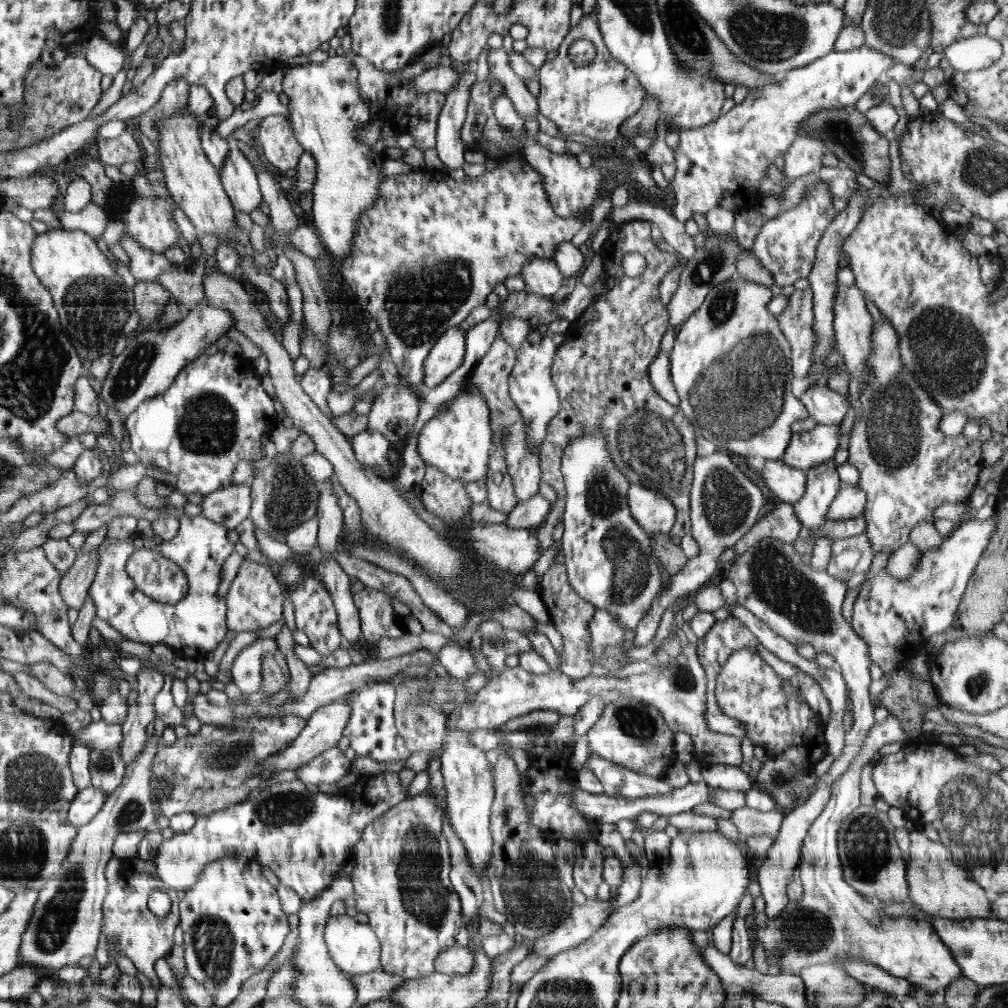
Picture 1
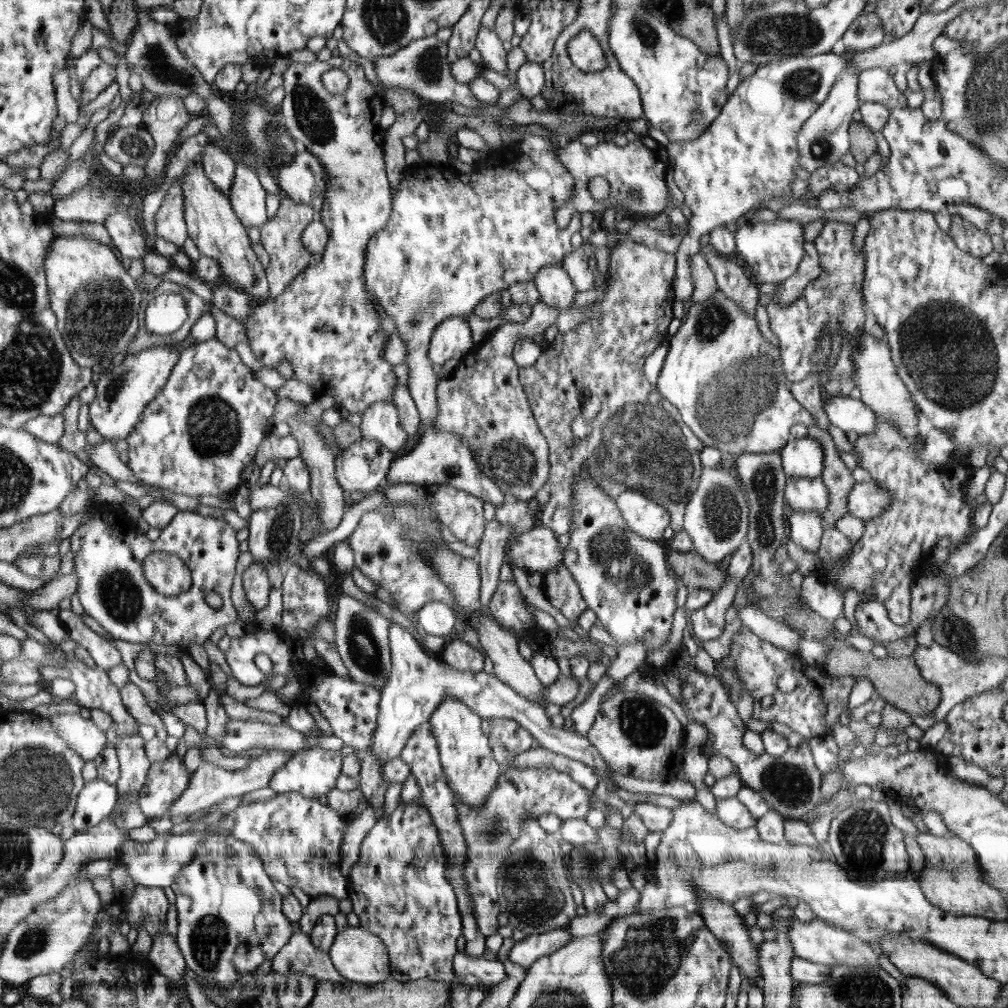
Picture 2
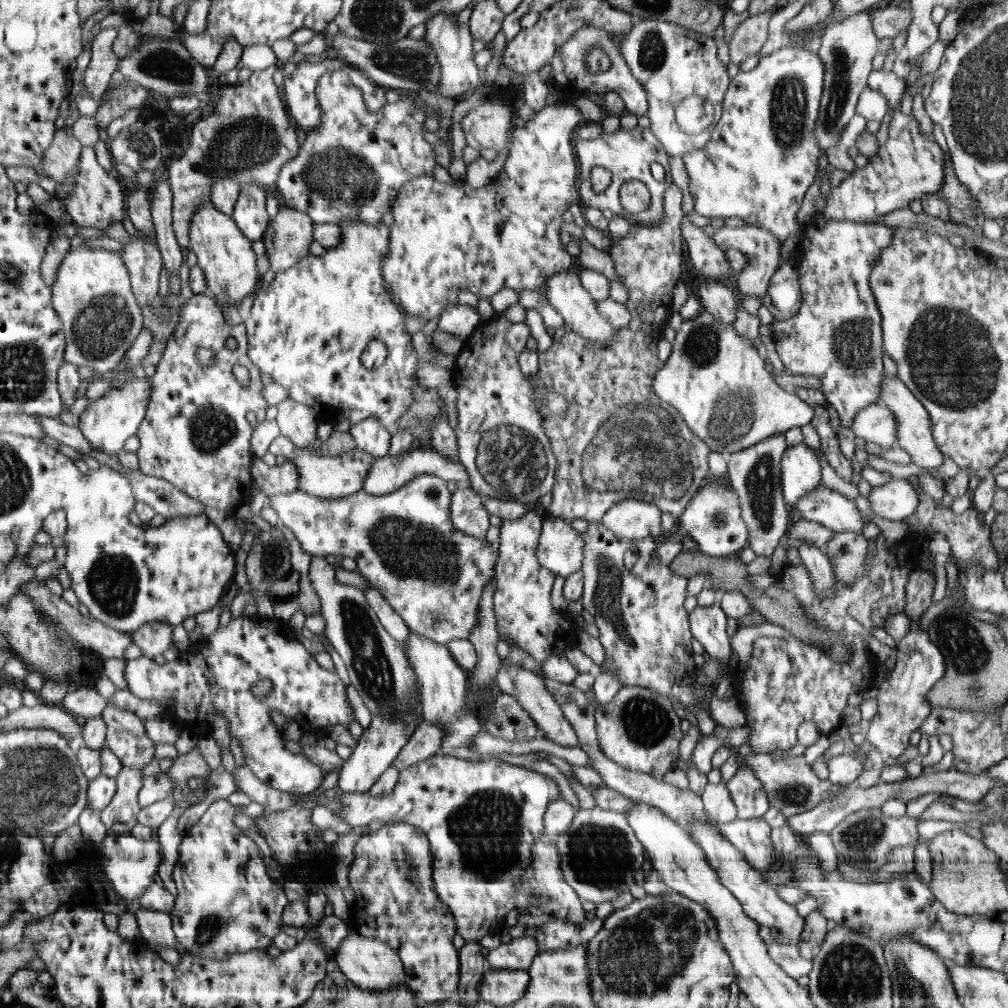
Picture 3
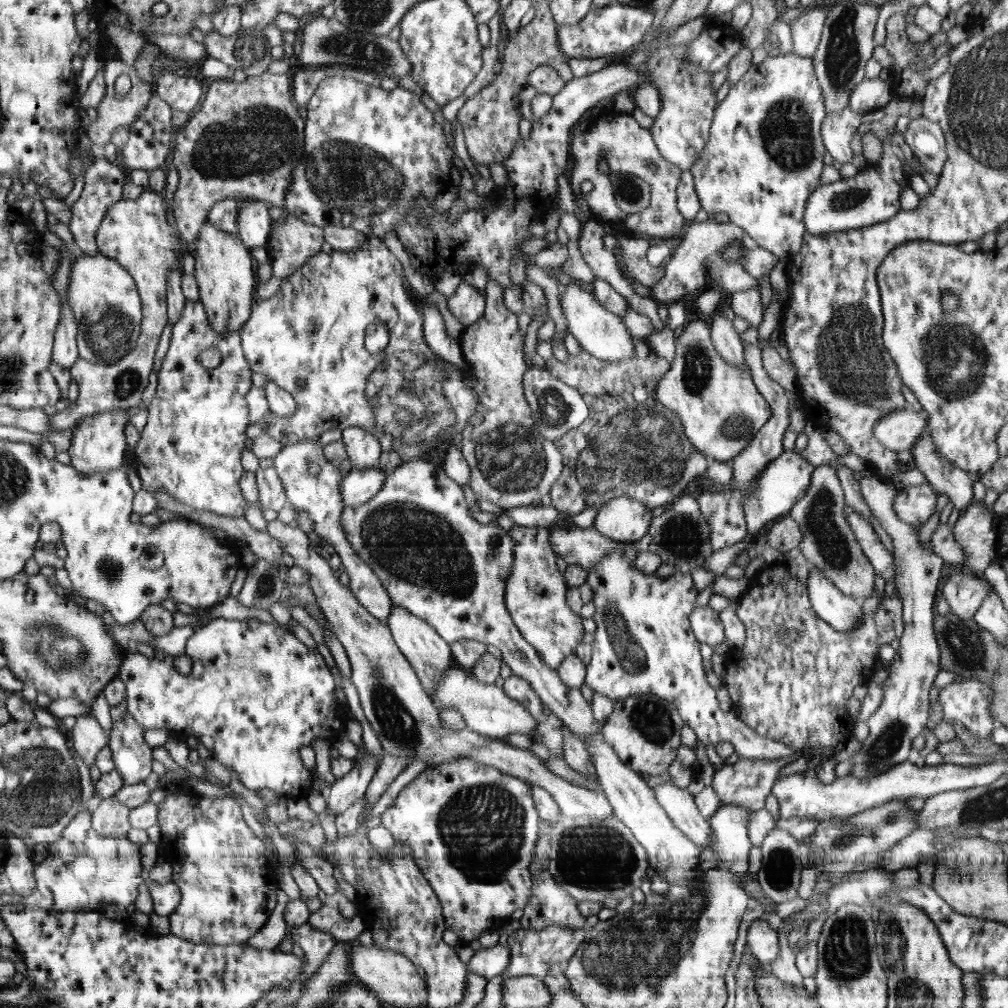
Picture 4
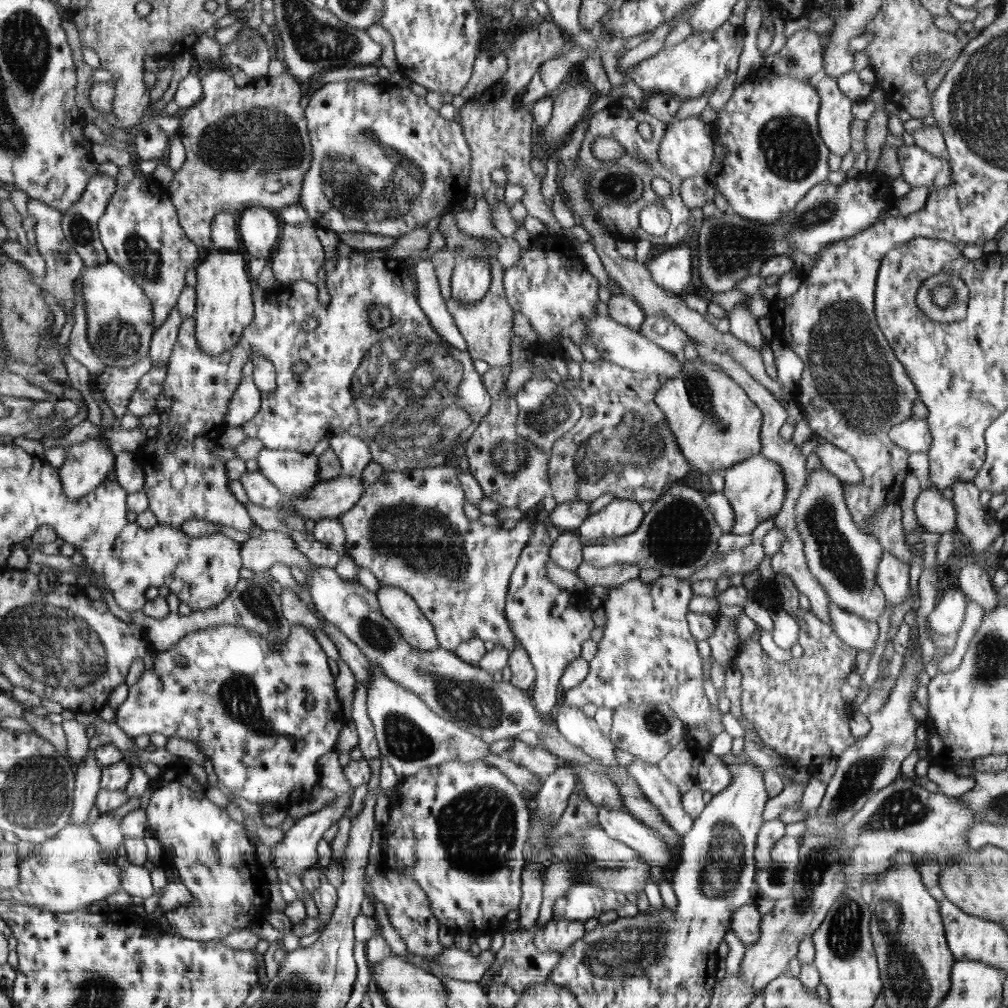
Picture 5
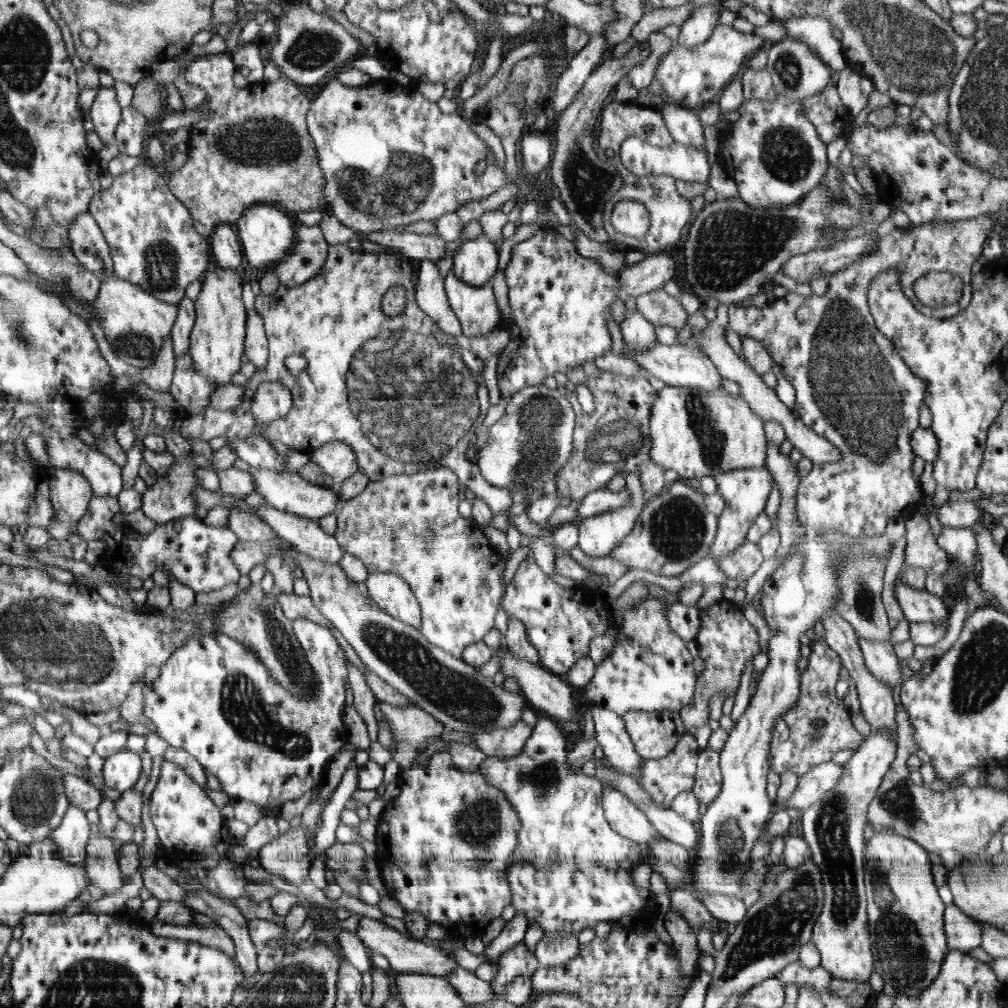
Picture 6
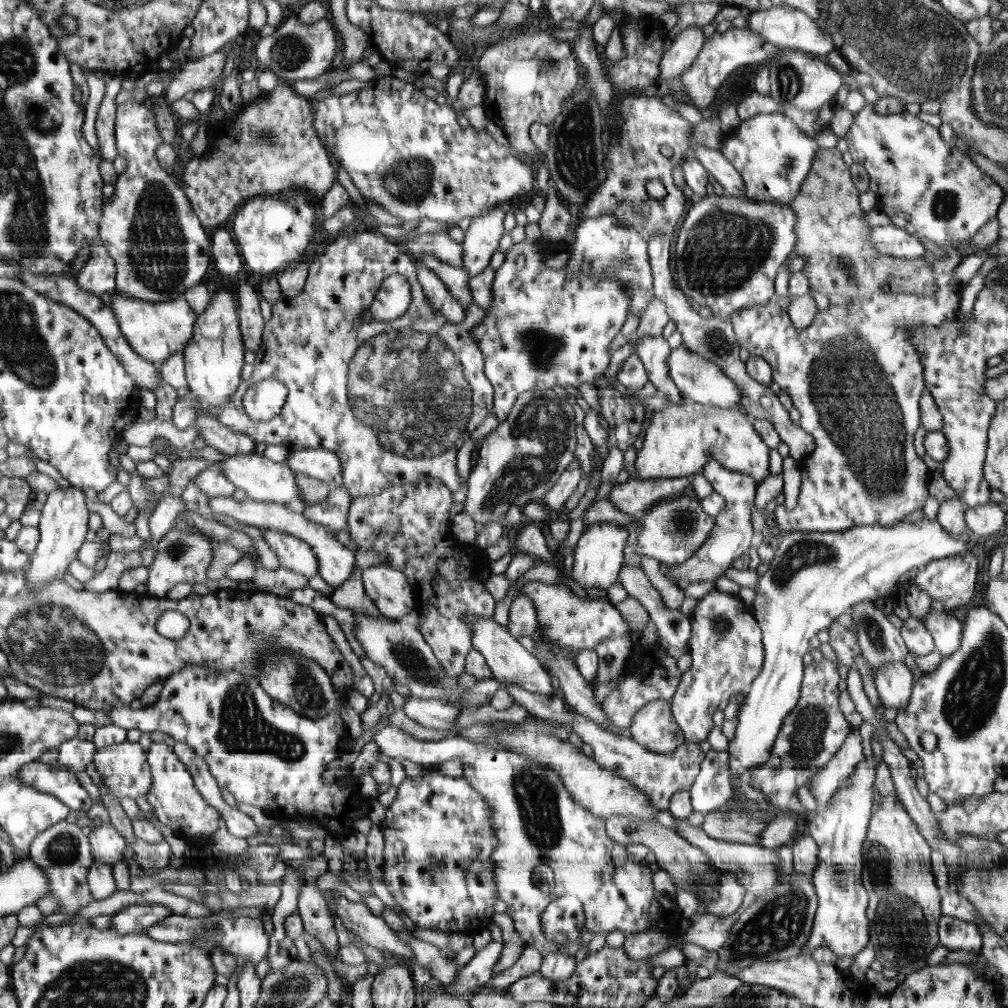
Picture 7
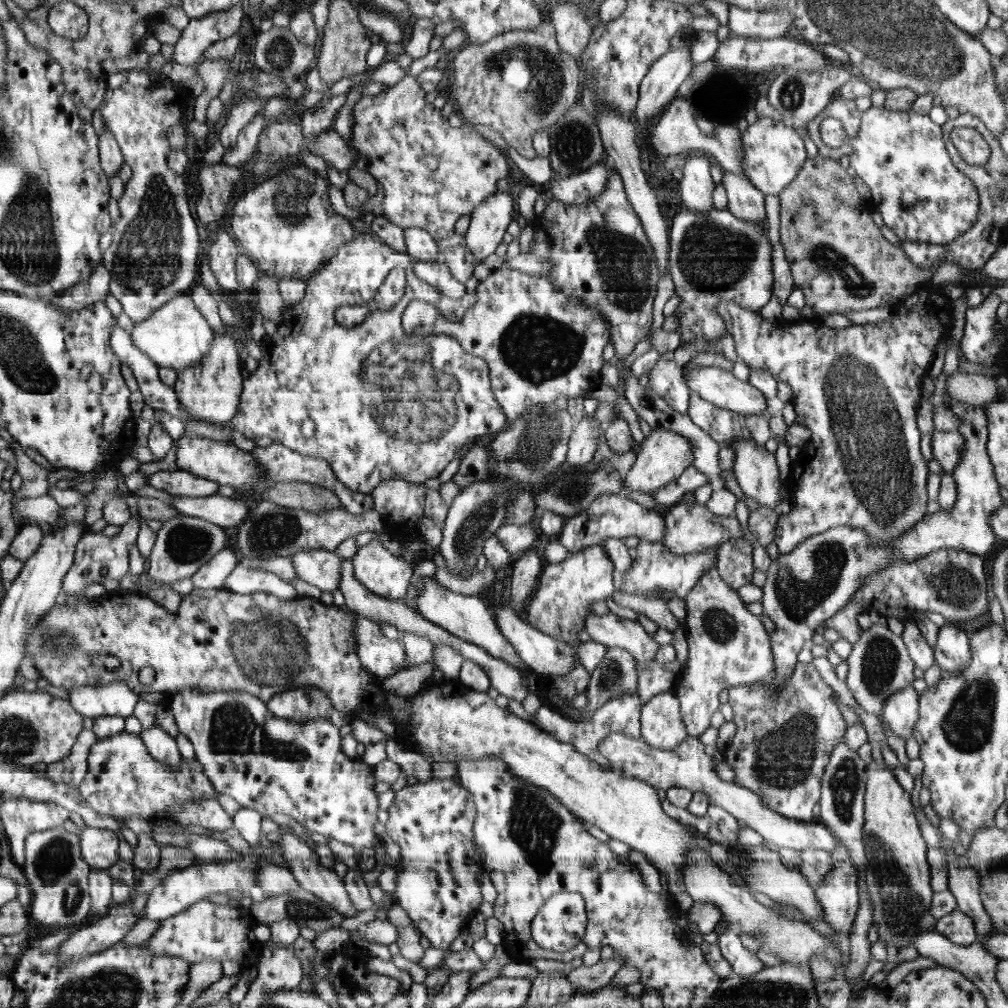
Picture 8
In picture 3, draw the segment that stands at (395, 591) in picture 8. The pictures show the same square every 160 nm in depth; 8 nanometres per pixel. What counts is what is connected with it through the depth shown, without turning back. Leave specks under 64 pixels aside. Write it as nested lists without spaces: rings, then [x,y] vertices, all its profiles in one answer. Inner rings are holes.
[[[409,629],[407,638],[408,657],[410,666],[415,672],[417,684],[419,684],[419,695],[421,696],[421,709],[423,720],[438,723],[447,735],[443,738],[440,754],[450,755],[459,759],[486,761],[476,751],[470,749],[472,739],[482,732],[483,721],[477,714],[476,708],[467,710],[466,706],[466,671],[455,662],[447,645],[441,645],[429,638],[420,636],[417,632]]]

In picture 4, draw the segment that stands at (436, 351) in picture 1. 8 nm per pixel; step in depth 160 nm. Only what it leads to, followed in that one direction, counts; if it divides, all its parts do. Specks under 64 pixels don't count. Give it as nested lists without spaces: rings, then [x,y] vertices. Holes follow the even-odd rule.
[[[462,279],[447,305],[453,316],[466,328],[483,318],[486,296]]]

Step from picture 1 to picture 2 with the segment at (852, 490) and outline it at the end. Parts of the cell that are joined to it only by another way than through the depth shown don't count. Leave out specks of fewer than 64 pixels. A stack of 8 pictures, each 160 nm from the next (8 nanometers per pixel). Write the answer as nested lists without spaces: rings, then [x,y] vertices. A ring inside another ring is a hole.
[[[874,481],[855,483],[848,497],[848,515],[866,522],[880,515],[891,502],[893,496],[889,490]]]

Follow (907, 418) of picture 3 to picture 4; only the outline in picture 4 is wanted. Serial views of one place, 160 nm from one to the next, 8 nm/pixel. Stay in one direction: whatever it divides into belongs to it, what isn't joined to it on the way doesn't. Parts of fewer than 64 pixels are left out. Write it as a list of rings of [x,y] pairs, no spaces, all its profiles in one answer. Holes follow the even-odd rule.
[[[929,426],[924,429],[910,452],[915,460],[916,469],[920,470],[937,492],[949,496],[953,508],[963,512],[974,502],[974,477],[937,453]]]

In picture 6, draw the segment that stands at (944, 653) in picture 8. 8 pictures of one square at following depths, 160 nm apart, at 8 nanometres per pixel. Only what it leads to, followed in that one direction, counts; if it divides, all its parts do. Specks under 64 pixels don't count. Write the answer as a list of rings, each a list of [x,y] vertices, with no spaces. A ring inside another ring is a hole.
[[[901,580],[900,583],[894,582],[894,594],[903,616],[909,622],[934,623],[947,622],[949,619],[949,608],[943,600],[926,590],[916,591]]]

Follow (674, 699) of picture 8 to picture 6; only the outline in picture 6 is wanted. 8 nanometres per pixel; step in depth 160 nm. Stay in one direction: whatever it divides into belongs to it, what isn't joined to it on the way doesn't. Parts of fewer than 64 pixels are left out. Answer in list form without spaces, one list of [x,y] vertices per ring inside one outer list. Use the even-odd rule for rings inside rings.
[[[631,711],[622,718],[635,751],[643,759],[665,757],[685,734],[676,711]]]

